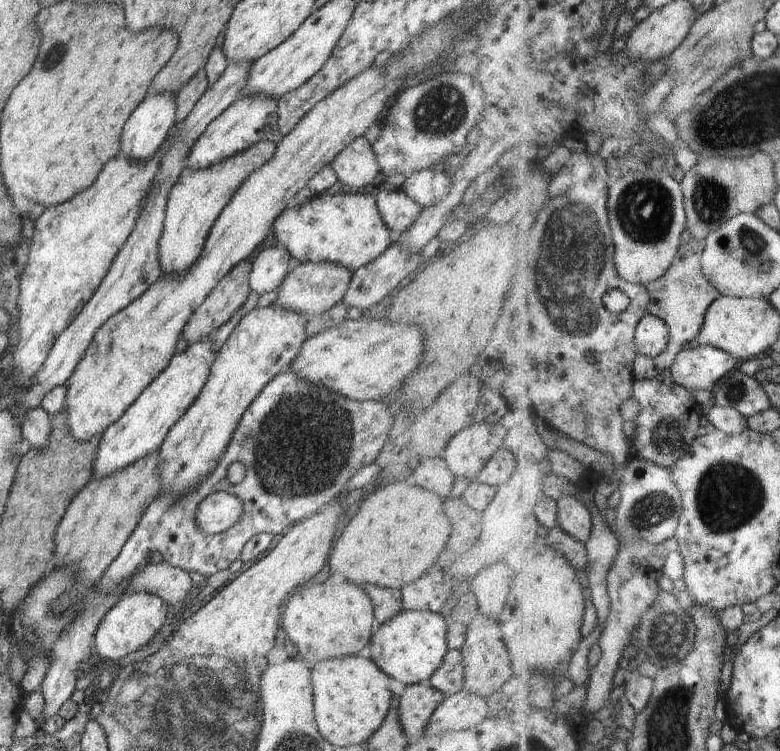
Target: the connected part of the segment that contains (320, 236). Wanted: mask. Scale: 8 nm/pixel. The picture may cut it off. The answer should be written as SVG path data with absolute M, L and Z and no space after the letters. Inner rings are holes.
M329 191L314 194L312 198L308 198L300 206L287 207L274 220L272 232L280 247L283 245L289 254L301 263L336 263L352 272L360 266L366 266L367 263L376 260L378 256L382 256L396 239L380 218L380 212L378 212L374 198L358 192L354 194L342 192L331 194Z

